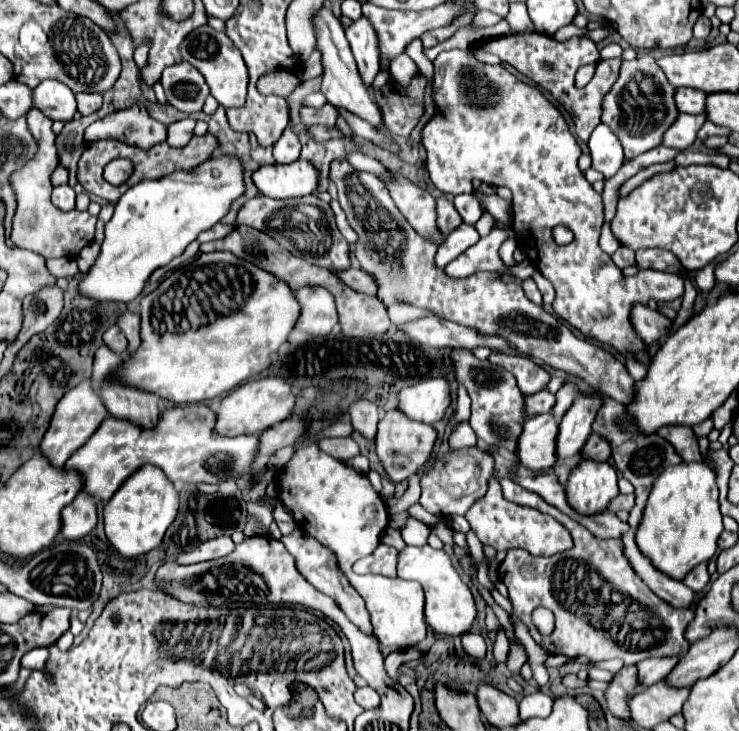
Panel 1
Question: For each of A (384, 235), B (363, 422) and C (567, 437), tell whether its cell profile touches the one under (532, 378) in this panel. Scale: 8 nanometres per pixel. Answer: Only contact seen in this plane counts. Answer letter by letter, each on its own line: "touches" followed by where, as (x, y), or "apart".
A: touches (528, 356)
B: apart
C: apart

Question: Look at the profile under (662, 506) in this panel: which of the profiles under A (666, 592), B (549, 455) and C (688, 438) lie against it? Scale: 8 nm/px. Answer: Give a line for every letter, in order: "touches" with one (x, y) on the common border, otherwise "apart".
A: touches (651, 560)
B: apart
C: touches (693, 461)

